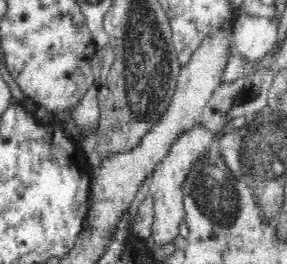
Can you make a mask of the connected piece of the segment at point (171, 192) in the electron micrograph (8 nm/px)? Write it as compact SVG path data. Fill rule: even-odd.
M200 122L196 123L192 129L186 129L184 133L179 133L170 143L168 153L164 155L164 159L153 168L150 175L149 193L152 195L152 203L154 203L154 223L152 225L152 239L156 245L166 245L174 243L174 239L180 235L179 226L185 220L183 212L183 199L180 189L181 181L185 178L189 167L196 159L200 159L210 147L212 147L213 139L218 136L205 127Z

